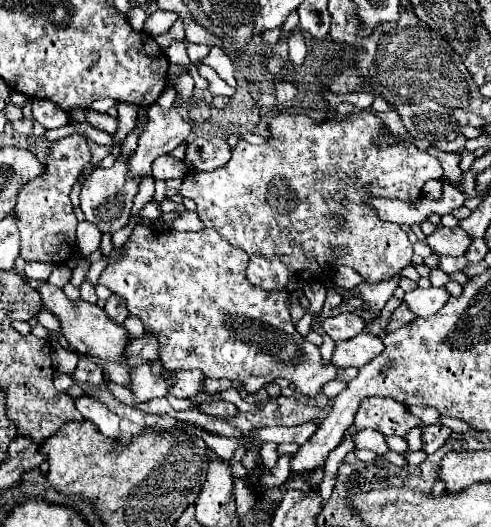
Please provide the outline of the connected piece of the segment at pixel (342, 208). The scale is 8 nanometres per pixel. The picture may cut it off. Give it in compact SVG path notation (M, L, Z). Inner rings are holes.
M358 111L358 113L352 113L344 119L326 119L322 123L316 123L312 121L308 115L300 115L300 113L280 113L280 115L272 115L268 119L268 131L270 131L270 137L266 139L266 143L262 145L250 145L246 143L244 139L238 141L238 145L232 149L232 159L212 171L212 173L200 173L200 171L190 171L186 173L184 181L182 181L182 189L178 191L182 197L190 197L196 201L198 209L196 213L200 215L202 223L208 227L208 229L216 229L220 235L224 235L234 247L242 247L248 255L250 255L250 263L248 263L248 269L246 269L246 277L248 277L248 283L250 285L258 285L260 289L264 291L282 291L286 289L288 281L292 275L298 275L302 277L304 281L324 281L328 277L328 269L332 269L334 265L346 265L350 269L354 269L356 273L362 275L362 279L366 283L380 283L380 281L388 281L390 277L394 277L396 273L400 273L406 265L412 263L412 243L406 239L406 233L404 229L398 225L398 223L390 223L390 221L380 221L380 217L376 217L376 213L372 213L372 205L368 205L368 197L392 197L392 199L400 199L400 201L418 201L422 197L422 187L428 179L442 179L443 169L440 161L436 161L436 157L432 157L430 153L424 153L420 151L412 141L392 141L394 133L390 133L386 127L386 123L374 113L374 111ZM336 247L342 247L346 249L346 255L340 259L334 255L334 249Z

